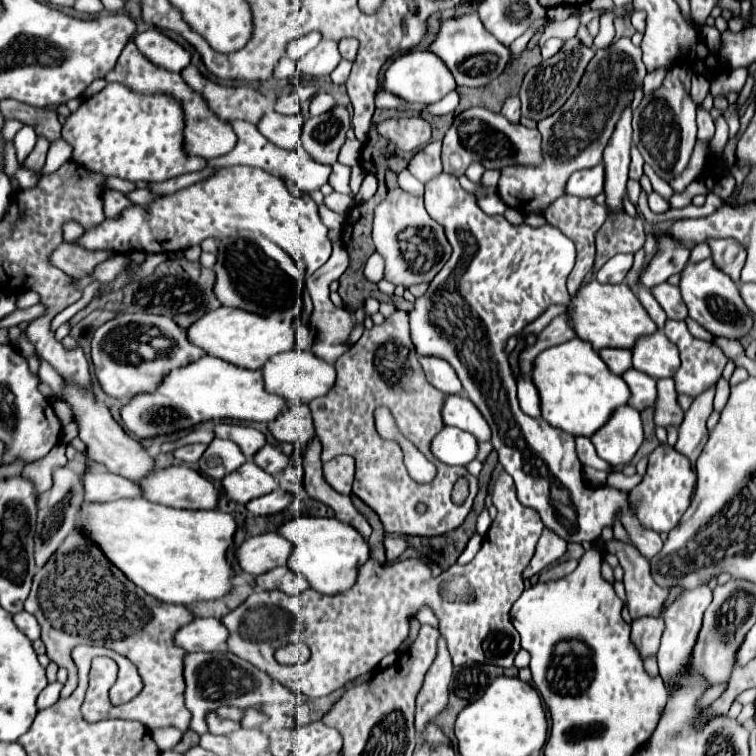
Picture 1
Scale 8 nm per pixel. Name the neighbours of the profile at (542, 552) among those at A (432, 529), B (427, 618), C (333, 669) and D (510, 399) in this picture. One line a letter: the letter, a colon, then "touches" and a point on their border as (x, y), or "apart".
A: apart
B: apart
C: touches (533, 554)
D: touches (557, 534)

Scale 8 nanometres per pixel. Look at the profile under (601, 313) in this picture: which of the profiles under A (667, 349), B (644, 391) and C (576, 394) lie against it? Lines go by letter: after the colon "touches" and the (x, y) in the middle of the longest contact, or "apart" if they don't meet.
A: touches (642, 335)
B: apart
C: touches (587, 342)

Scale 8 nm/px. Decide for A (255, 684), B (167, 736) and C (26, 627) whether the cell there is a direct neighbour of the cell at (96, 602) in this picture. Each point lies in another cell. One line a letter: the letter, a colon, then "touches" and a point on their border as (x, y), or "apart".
A: touches (183, 691)
B: touches (168, 727)
C: touches (36, 619)

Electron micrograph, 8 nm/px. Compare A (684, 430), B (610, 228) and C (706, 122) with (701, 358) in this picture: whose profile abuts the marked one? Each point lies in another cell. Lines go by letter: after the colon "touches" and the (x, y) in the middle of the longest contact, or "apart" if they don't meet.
A: touches (704, 390)
B: apart
C: apart

